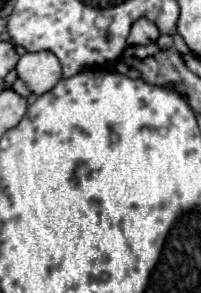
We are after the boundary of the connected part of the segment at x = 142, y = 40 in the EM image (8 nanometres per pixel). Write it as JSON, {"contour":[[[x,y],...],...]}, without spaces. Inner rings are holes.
{"contour":[[[140,18],[132,24],[128,44],[130,46],[148,46],[148,44],[156,42],[158,38],[160,38],[160,30],[156,28],[156,24],[150,22],[148,18]]]}

